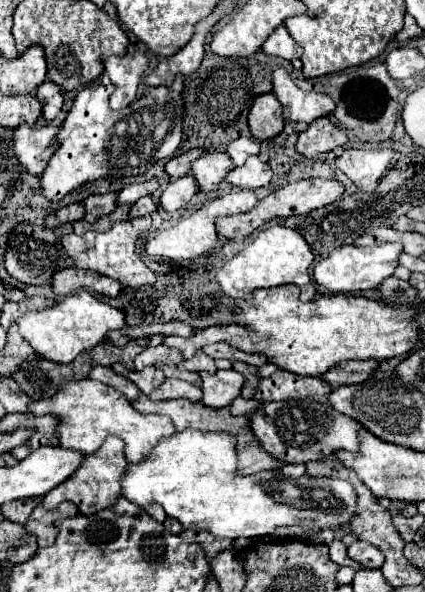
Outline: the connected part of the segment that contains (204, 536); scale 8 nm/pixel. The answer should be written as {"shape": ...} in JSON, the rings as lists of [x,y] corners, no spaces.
{"shape":[[[203,530],[199,532],[197,538],[201,542],[199,546],[203,548],[207,560],[213,560],[219,552],[223,552],[223,550],[229,548],[229,540],[221,540],[222,538],[213,537],[208,531]]]}

